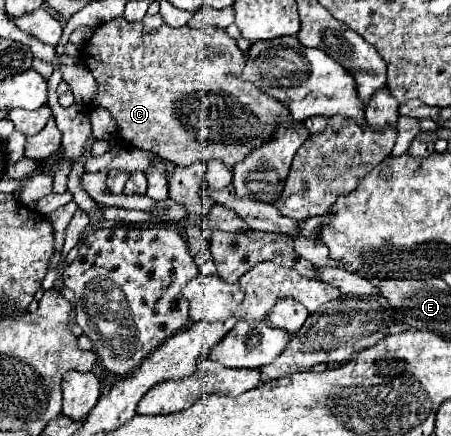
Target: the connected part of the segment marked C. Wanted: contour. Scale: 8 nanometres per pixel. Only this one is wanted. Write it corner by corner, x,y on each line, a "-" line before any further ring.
118,16
100,24
90,40
82,46
86,54
84,62
96,78
98,90
90,108
104,108
118,124
118,138
132,148
150,150
156,156
176,166
190,166
198,160
222,160
226,166
234,166
244,156
268,142
270,134
282,120
292,120
288,108
278,100
264,96
254,84
242,80
244,56
226,30
222,28
190,28
190,26
162,26
152,32
144,32
142,22
128,22

